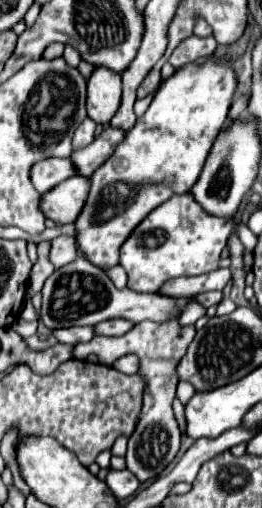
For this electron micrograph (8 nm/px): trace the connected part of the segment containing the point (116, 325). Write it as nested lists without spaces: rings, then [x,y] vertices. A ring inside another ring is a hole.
[[[105,320],[97,324],[93,330],[99,336],[123,336],[131,328],[133,328],[133,322],[127,322],[127,320]]]

